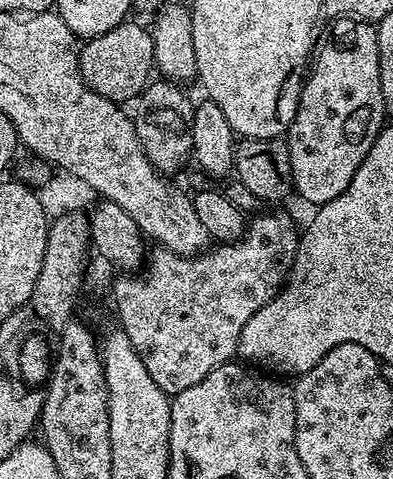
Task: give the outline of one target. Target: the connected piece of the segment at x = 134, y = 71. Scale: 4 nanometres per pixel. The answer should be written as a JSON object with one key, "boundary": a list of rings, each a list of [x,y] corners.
{"boundary":[[[120,23],[108,30],[108,34],[100,34],[85,41],[78,54],[80,74],[86,85],[119,106],[125,105],[125,100],[133,101],[137,98],[146,89],[146,85],[151,83],[150,72],[152,74],[155,71],[151,29],[130,23]]]}

